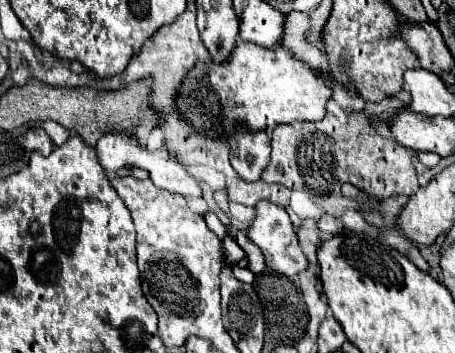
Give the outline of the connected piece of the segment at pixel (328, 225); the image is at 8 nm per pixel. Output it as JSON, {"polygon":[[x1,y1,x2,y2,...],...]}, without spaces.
{"polygon":[[323,215,323,217,319,217,317,225,319,225,319,231,329,233,329,235,331,235,331,233,341,233,341,229,343,229,341,219,335,219,335,217,331,217,331,215]]}

